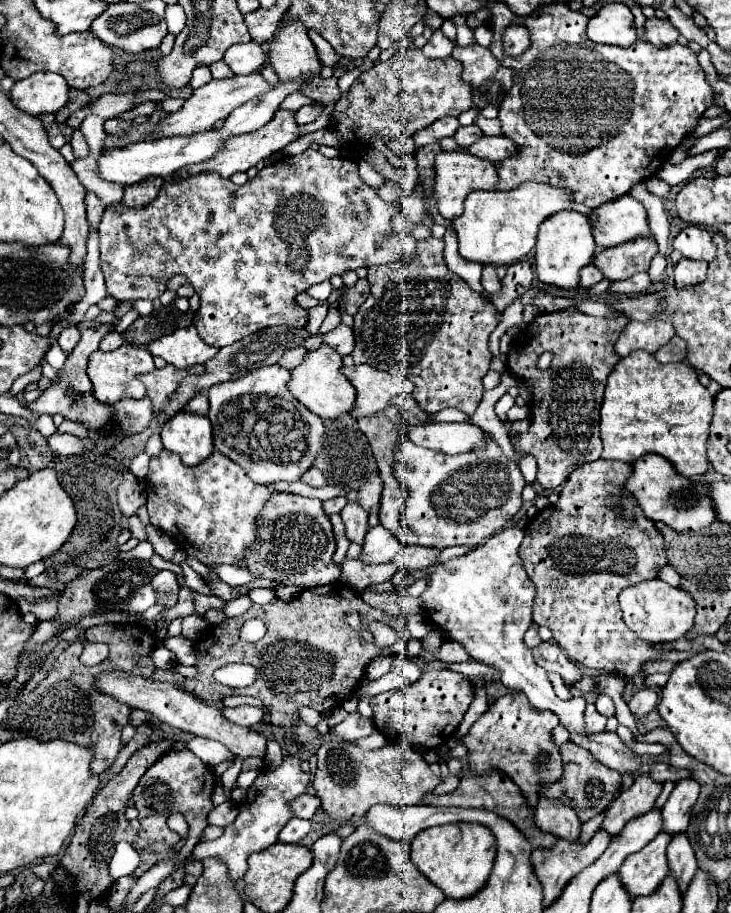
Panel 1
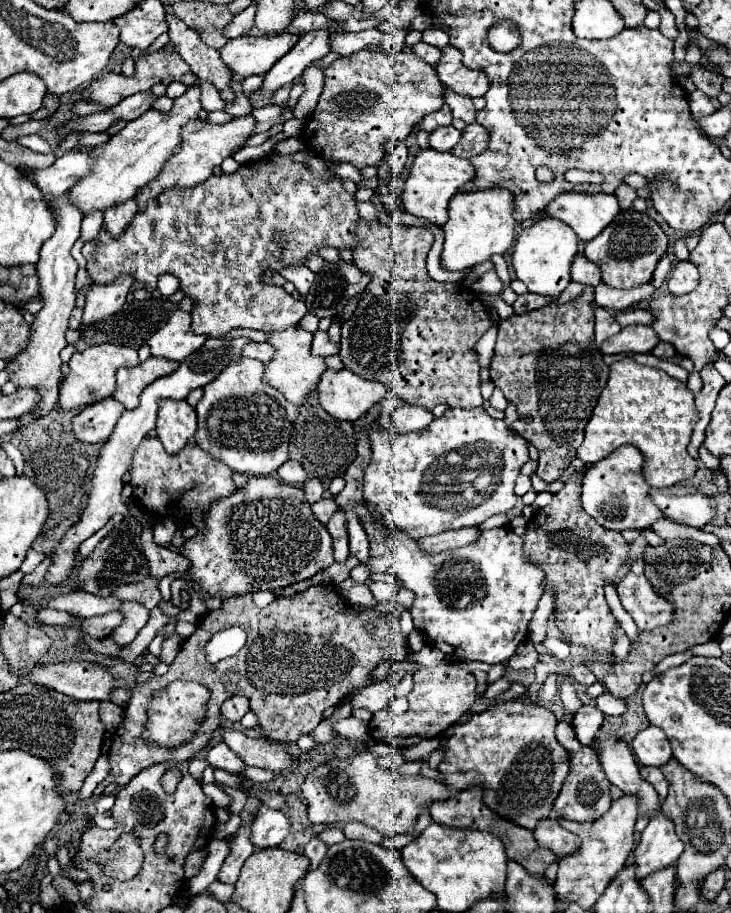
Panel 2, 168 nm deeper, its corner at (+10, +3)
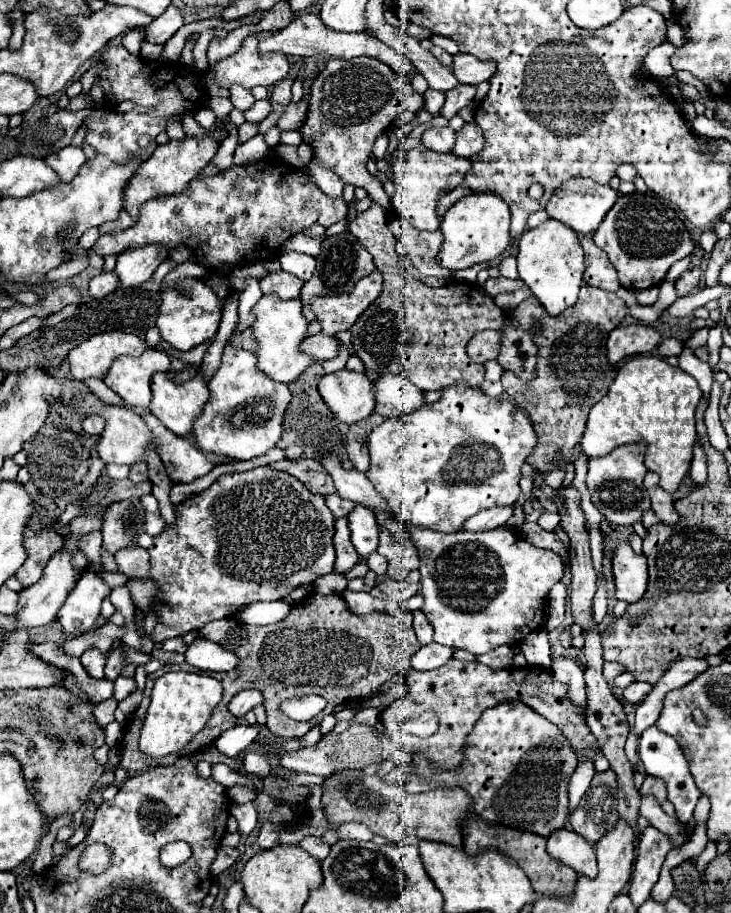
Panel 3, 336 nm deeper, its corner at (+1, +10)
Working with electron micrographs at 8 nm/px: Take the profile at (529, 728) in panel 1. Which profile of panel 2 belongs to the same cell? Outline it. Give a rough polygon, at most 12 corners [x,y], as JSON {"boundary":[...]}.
{"boundary":[[486,689],[446,745],[456,789],[526,829],[568,775],[556,717]]}

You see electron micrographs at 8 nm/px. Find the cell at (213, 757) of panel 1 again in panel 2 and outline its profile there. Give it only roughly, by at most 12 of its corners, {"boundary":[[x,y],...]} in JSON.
{"boundary":[[222,741],[206,747],[214,769],[240,773],[244,763]]}

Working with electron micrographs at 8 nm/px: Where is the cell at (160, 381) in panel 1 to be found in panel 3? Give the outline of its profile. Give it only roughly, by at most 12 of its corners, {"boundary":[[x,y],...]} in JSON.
{"boundary":[[147,348],[119,356],[103,382],[129,406],[147,410],[149,380],[169,372],[171,360]]}

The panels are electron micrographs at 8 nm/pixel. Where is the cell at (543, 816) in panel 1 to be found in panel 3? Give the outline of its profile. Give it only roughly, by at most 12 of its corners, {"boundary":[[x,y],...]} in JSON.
{"boundary":[[567,828],[547,840],[551,858],[597,876],[595,848]]}

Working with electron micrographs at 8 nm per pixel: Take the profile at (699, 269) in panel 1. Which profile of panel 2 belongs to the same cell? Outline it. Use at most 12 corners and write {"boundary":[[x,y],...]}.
{"boundary":[[690,261],[672,267],[666,287],[686,295],[698,287],[698,269]]}

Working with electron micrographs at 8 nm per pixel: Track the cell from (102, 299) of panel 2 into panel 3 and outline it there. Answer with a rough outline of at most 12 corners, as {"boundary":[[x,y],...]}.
{"boundary":[[159,244],[129,248],[115,266],[121,288],[147,282],[167,256]]}

